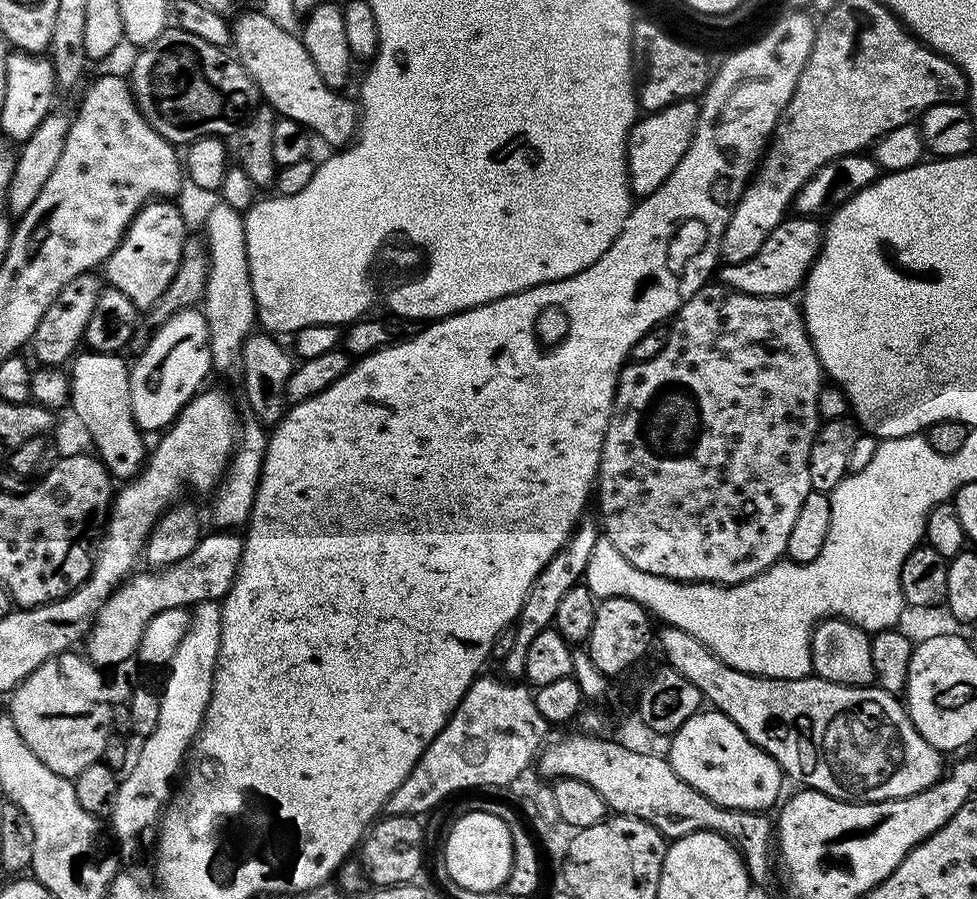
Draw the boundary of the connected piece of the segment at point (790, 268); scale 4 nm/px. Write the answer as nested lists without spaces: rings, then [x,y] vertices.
[[[799,214],[789,215],[781,224],[774,226],[774,230],[770,230],[770,238],[762,242],[754,258],[746,258],[746,262],[737,264],[724,264],[718,272],[719,283],[742,294],[791,297],[792,291],[795,288],[797,291],[808,277],[823,243],[824,230],[819,219]]]

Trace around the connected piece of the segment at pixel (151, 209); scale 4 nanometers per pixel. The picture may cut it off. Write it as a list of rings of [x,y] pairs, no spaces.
[[[172,202],[145,204],[142,211],[129,222],[120,245],[110,254],[106,262],[107,283],[122,290],[138,310],[147,310],[162,298],[166,286],[174,278],[182,258],[182,246],[186,239],[186,229],[182,214]]]

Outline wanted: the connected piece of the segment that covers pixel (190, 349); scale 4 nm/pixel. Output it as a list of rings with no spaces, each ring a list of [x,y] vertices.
[[[189,310],[171,316],[148,336],[148,344],[139,349],[138,355],[128,373],[132,417],[141,433],[159,433],[167,429],[192,397],[205,387],[204,379],[213,371],[208,323],[203,311]]]

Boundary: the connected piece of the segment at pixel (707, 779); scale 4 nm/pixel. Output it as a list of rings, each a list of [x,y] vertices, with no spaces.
[[[715,710],[698,711],[690,718],[686,718],[686,722],[682,722],[680,729],[673,732],[671,738],[672,745],[667,761],[674,774],[678,774],[682,782],[694,786],[698,794],[710,798],[710,802],[723,808],[733,808],[743,812],[767,813],[768,808],[777,807],[781,799],[780,791],[784,788],[784,782],[786,783],[783,769],[770,754],[756,746],[726,714]]]

